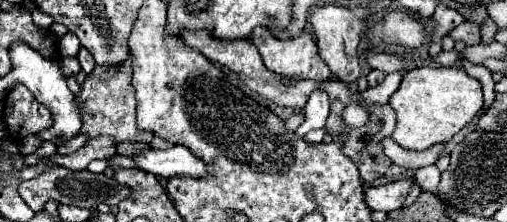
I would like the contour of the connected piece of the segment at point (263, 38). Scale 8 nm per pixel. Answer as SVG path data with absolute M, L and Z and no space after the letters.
M257 26L251 34L251 42L257 46L263 64L267 66L267 70L271 70L273 74L277 74L279 78L283 78L285 82L299 82L299 80L315 80L315 82L323 82L327 80L331 74L327 70L327 64L319 58L317 54L317 44L313 34L305 28L297 38L287 38L287 40L279 40L275 38L267 28Z

